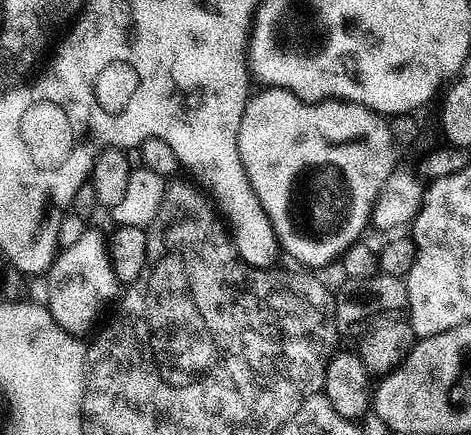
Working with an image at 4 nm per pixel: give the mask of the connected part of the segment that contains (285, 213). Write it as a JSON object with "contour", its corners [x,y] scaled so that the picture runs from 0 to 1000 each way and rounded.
{"contour":[[[561,202],[554,216],[537,214],[529,223],[522,248],[514,257],[514,285],[505,285],[505,359],[514,359],[514,377],[522,386],[522,405],[556,469],[565,478],[565,497],[573,497],[573,515],[586,536],[586,549],[594,554],[597,577],[605,586],[631,593],[639,614],[671,616],[662,611],[688,611],[694,602],[720,595],[754,556],[766,554],[773,526],[783,526],[790,497],[790,474],[807,448],[815,418],[843,389],[841,352],[845,338],[832,324],[832,292],[822,269],[809,267],[798,255],[762,244],[758,234],[726,234],[720,230],[690,230],[686,234],[645,234],[633,221],[624,221],[611,207]]]}

